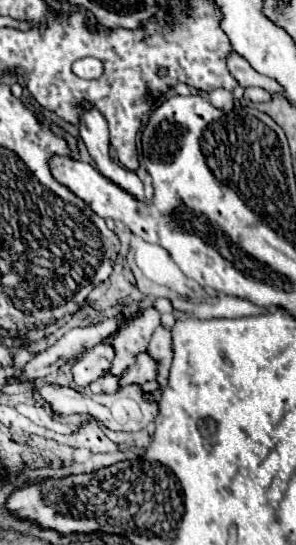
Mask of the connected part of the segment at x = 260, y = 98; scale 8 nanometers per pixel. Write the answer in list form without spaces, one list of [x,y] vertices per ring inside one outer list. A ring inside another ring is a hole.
[[[245,88],[245,100],[251,100],[251,102],[269,102],[271,100],[271,94],[263,88]]]

